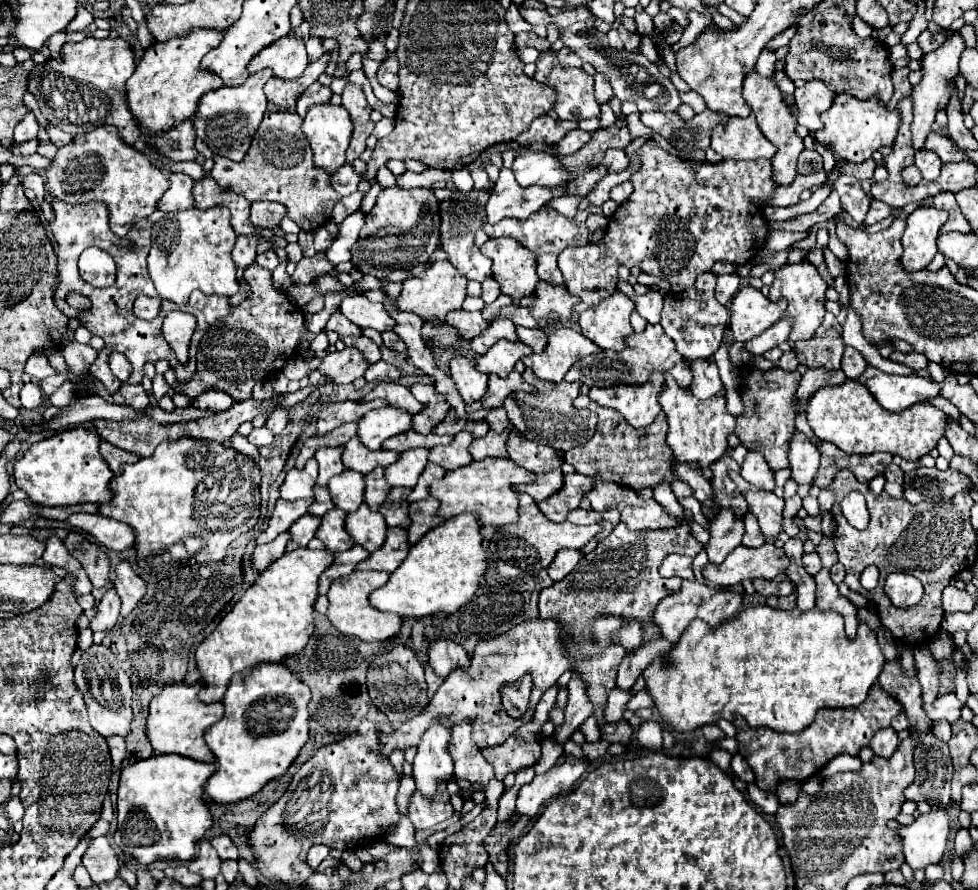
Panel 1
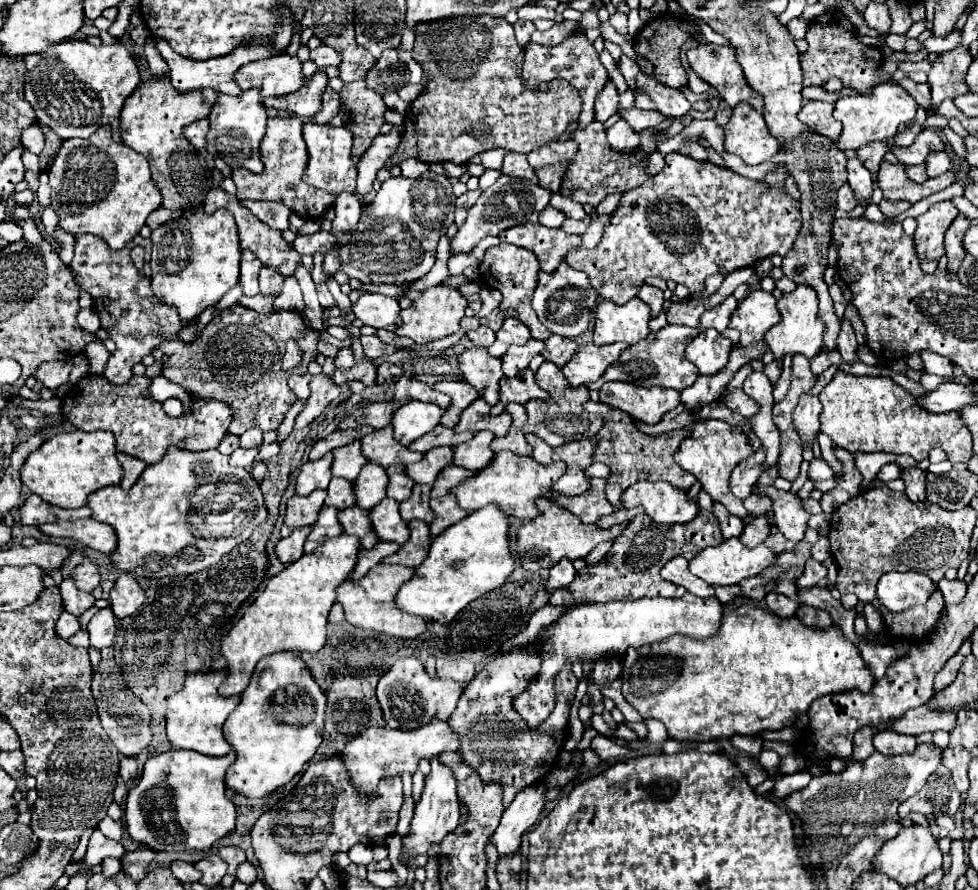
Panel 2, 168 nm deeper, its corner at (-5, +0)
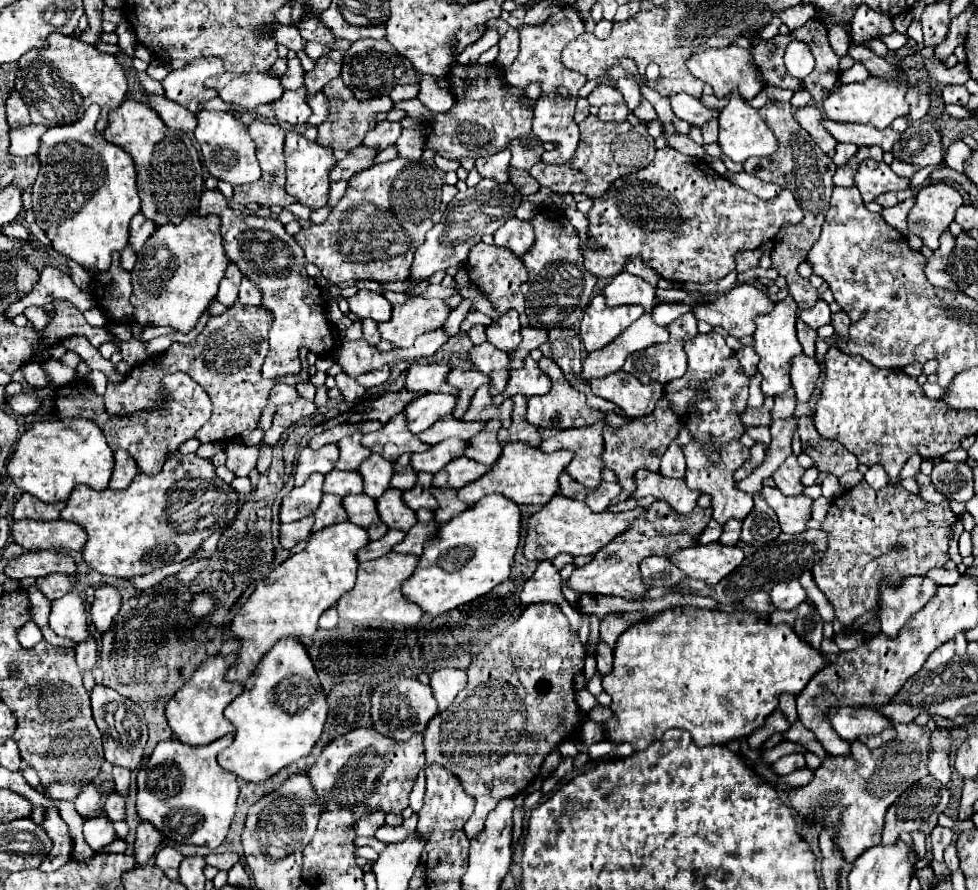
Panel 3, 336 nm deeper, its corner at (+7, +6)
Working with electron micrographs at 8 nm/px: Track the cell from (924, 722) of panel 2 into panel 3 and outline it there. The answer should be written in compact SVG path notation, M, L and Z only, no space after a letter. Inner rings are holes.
M837 706L835 710L827 710L827 720L847 742L855 742L861 734L879 734L885 728L893 728L893 724L877 714L875 708Z

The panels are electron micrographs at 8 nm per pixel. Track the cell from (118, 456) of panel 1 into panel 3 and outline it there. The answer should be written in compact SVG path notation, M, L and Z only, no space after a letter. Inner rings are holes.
M123 450L115 452L115 470L113 470L113 476L109 482L109 490L127 488L133 482L133 478L137 476L137 472L139 470L135 466L135 460L127 452L123 452Z

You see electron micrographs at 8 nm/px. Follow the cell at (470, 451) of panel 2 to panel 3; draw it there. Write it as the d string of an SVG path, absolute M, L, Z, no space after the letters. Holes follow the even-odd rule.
M499 420L485 422L485 428L475 436L467 448L467 458L473 458L475 462L481 462L485 466L493 466L499 460L499 454L503 450L501 442L497 440L497 432L501 430Z

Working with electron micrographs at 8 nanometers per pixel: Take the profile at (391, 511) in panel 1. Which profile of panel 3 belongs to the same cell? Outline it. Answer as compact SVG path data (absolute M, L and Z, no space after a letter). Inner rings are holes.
M419 472L419 480L417 480L417 486L407 490L403 494L403 500L409 508L413 510L419 510L419 508L429 508L429 510L435 510L435 506L439 506L431 494L431 474L427 472Z

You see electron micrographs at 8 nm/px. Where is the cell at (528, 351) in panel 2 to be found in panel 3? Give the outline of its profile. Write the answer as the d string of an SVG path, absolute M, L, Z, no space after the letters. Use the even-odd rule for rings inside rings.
M525 326L523 328L523 340L521 344L517 346L517 350L511 352L513 358L525 358L529 356L531 350L539 348L543 342L547 342L547 330L541 330L541 328L531 328L531 326Z

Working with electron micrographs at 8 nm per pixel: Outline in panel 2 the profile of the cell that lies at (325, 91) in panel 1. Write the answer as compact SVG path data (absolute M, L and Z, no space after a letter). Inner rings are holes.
M331 86L325 88L325 92L323 92L323 108L321 108L321 112L315 114L315 122L325 124L325 122L329 122L329 120L339 112L341 100L337 100L337 96L339 96L339 94L337 94Z

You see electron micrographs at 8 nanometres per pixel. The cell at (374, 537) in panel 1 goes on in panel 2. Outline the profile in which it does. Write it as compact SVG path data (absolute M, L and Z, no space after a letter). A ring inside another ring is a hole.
M385 498L375 508L371 508L369 520L379 542L403 544L409 536L407 522L403 522L399 516L399 502L393 498Z

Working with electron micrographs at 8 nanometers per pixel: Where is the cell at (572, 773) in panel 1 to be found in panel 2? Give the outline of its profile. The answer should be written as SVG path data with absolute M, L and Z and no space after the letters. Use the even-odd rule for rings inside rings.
M535 784L527 792L519 792L501 818L499 828L493 832L489 842L497 846L499 854L513 854L519 850L521 836L535 826L545 804L547 804L547 784Z

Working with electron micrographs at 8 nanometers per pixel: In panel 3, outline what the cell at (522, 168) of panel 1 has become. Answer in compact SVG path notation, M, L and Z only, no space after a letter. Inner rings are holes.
M503 150L487 158L477 158L475 168L481 174L481 178L493 178L495 182L503 184L507 182L507 174L509 174L509 160L511 160L509 150Z

